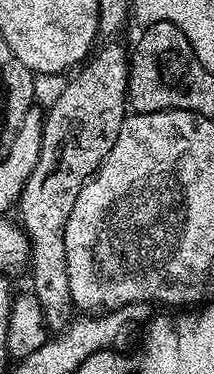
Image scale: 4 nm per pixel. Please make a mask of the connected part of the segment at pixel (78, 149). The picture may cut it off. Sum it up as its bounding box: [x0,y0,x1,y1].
[17,42,129,334]

